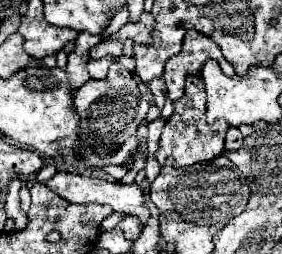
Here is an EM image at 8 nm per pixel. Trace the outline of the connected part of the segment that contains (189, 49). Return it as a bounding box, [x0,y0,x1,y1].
[162,31,234,101]

